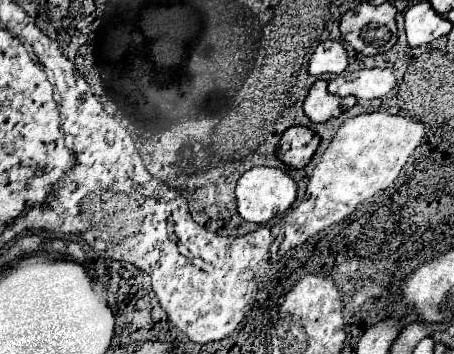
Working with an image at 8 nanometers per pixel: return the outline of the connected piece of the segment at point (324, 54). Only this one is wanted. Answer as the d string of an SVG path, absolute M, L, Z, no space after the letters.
M323 41L311 61L309 61L309 73L321 75L321 73L343 73L349 65L349 57L345 47L339 41Z

